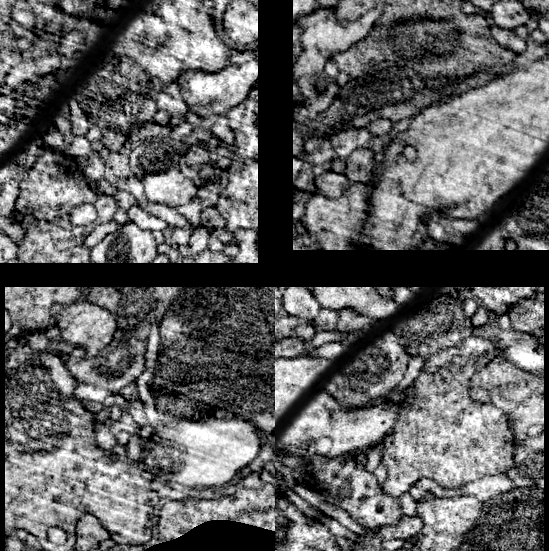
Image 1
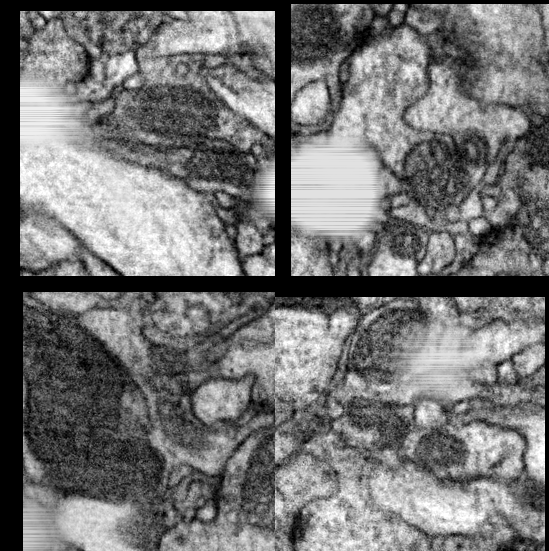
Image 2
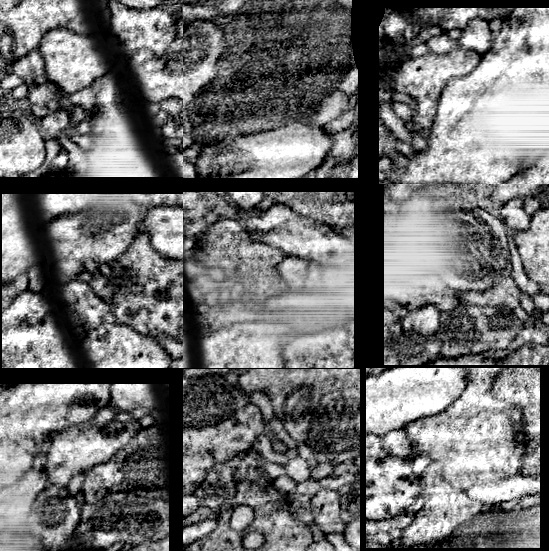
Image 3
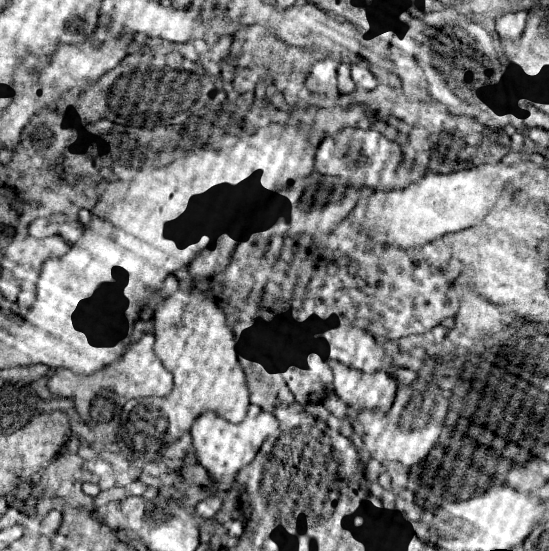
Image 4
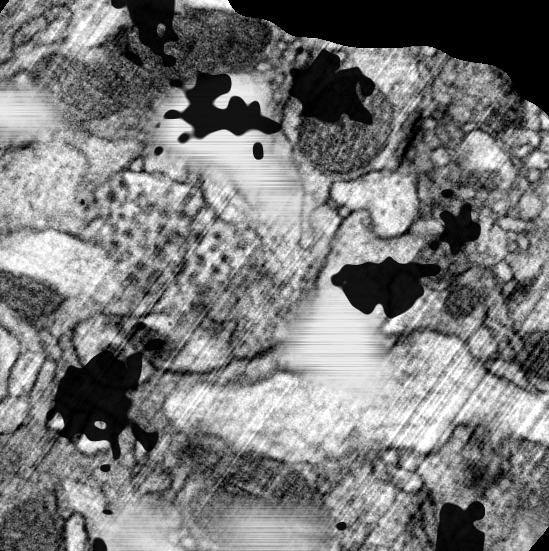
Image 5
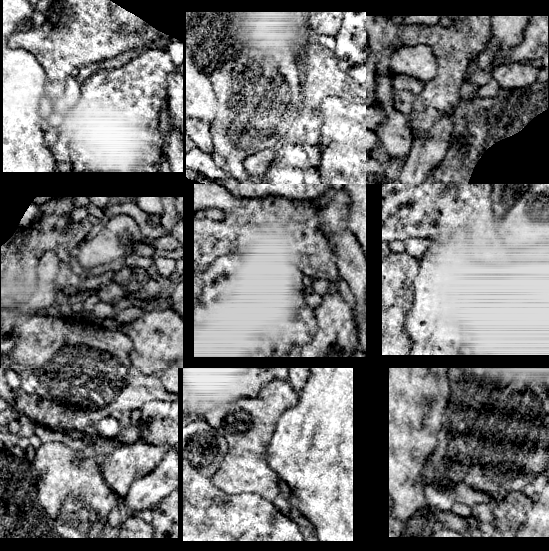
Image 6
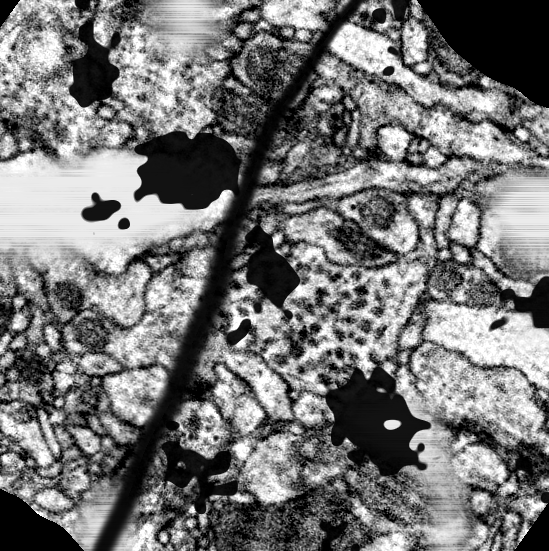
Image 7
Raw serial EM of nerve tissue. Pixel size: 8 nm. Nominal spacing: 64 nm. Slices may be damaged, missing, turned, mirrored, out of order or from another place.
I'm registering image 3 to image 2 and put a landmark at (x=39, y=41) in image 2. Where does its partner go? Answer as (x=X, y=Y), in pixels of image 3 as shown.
(x=255, y=229)

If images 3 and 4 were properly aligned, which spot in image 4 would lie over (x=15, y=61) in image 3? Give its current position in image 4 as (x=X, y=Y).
(x=170, y=446)

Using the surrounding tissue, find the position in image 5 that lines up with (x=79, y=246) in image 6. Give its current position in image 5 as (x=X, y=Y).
(x=490, y=131)

